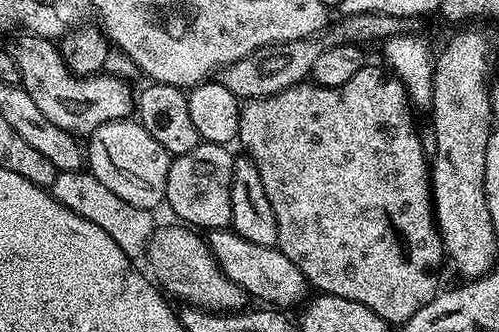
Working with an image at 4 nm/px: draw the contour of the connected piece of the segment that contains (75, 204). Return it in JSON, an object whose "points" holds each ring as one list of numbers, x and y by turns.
{"points":[[84,170,59,171,50,188,50,193,53,198,59,200,71,211,78,212,83,218,98,224,103,231,109,233,128,257,136,258,139,253,141,255,147,249,148,241,156,228,156,223,154,224,152,218,154,217,153,211,138,208,129,201,115,196,110,188,106,188,90,172]]}

